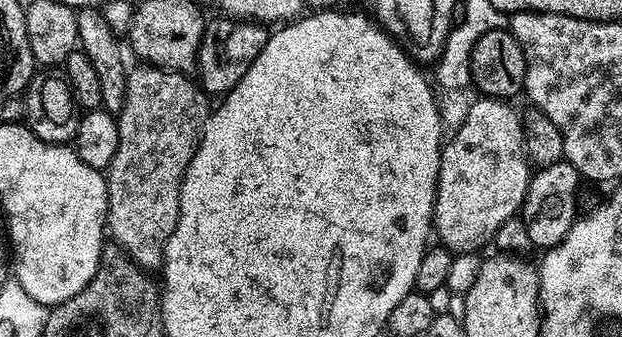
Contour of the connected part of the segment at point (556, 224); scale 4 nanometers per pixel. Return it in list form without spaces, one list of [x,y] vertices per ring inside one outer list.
[[[567,159],[553,165],[541,165],[531,174],[522,206],[522,220],[530,235],[530,243],[537,250],[547,251],[566,239],[570,227],[576,222],[578,216],[576,204],[580,201],[580,185],[582,186],[581,175]]]

